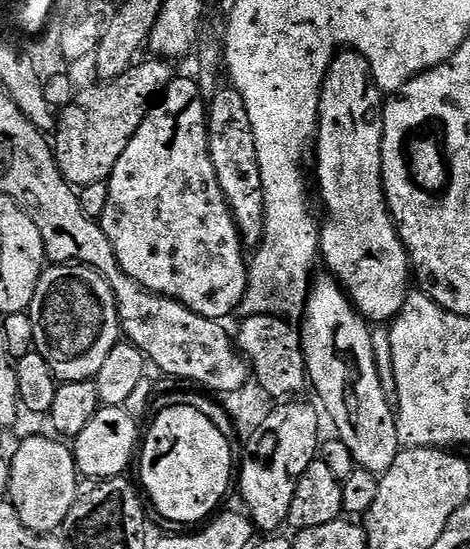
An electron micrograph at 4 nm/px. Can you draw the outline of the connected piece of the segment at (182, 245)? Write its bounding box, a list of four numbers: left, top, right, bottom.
[98,76,249,319]

